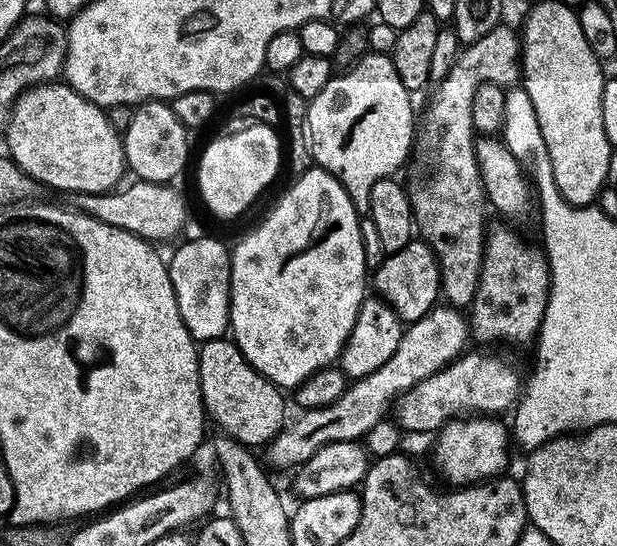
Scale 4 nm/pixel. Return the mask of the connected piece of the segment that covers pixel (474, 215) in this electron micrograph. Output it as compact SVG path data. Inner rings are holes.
M499 25L471 44L457 58L456 64L448 70L447 75L435 84L436 92L428 103L428 112L424 115L424 143L432 154L428 171L424 171L413 183L407 184L408 195L412 199L412 216L416 219L419 238L434 253L440 266L440 290L443 298L451 306L464 309L471 304L476 295L480 280L480 267L484 264L484 245L486 226L484 227L484 207L486 196L484 183L480 179L480 166L476 160L476 141L474 134L471 105L474 102L476 87L482 81L501 85L516 85L522 79L522 43L510 28Z

